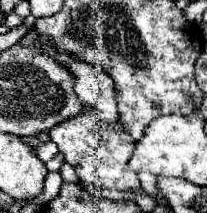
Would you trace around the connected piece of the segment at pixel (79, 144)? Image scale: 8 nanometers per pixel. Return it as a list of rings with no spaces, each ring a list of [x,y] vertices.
[[[82,106],[76,118],[68,118],[68,122],[54,126],[48,134],[64,154],[64,160],[80,176],[80,182],[120,192],[140,188],[138,176],[128,170],[128,158],[132,156],[136,144],[128,138],[128,134],[124,134],[124,130],[120,130],[120,120],[104,122],[102,118],[96,118],[96,110],[88,110],[88,106]]]

